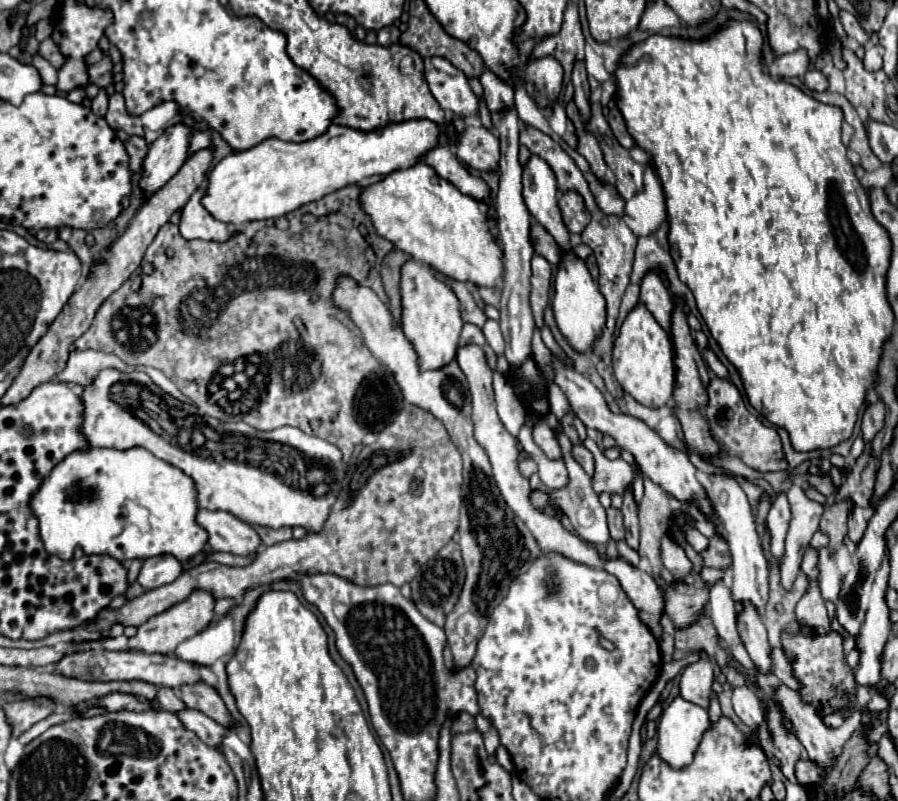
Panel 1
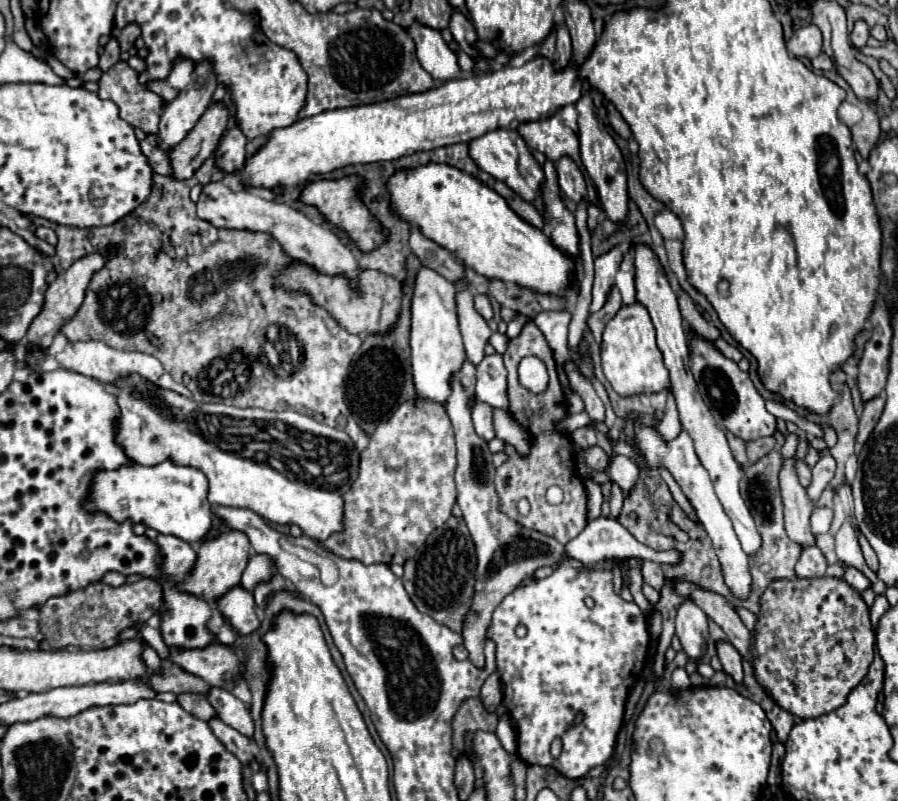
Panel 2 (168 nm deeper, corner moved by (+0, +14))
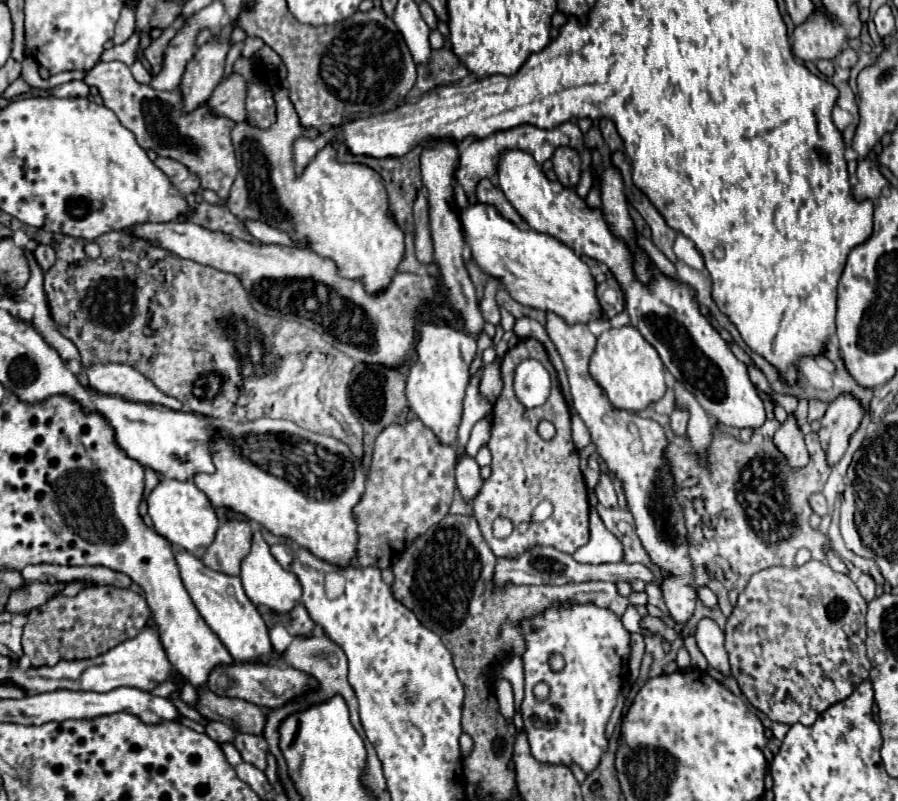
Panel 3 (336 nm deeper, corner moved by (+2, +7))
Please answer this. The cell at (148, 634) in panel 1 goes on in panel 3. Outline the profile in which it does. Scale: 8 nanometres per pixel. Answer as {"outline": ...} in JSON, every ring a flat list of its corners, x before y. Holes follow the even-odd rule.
{"outline":[[226,521,218,527,216,539,206,549,202,561,212,569,228,575,240,575,240,561,248,555,252,529,248,521]]}

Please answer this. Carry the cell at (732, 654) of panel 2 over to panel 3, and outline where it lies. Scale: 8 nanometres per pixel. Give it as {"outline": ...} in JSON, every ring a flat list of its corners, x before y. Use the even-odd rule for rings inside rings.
{"outline":[[700,619,694,631,698,649,704,653,710,667,722,671,724,675,730,675,728,665,728,653,724,649,724,633,712,619]]}

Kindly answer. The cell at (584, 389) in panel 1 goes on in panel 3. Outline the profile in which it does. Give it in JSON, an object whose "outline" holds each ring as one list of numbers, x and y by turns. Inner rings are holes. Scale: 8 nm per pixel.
{"outline":[[673,411,671,416,671,428,674,433,684,435,686,433,686,423,688,423,688,411]]}

